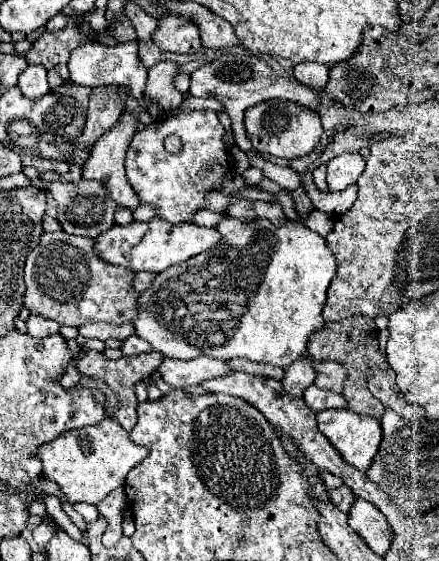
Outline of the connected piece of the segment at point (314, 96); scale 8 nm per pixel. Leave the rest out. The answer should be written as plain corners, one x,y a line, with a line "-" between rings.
222,55
216,61
198,67
190,75
189,91
194,97
214,97
214,99
222,101
224,107
226,107
226,113
230,115
230,121
232,121
234,141
248,155
250,165
252,167
258,167
264,173
266,179
270,179
270,181
274,181
280,187
290,189
290,191
292,189
298,189
302,185
300,175
296,171
290,171
290,167
282,167
282,165
276,165
276,163
266,161
262,155
258,155
256,149
252,149
252,143
246,137
246,129
244,129
244,111
248,107
252,107
252,105
258,105
258,103
270,101
270,99
286,99
286,101
298,103
298,105
302,105
306,109
312,109
312,111
318,111
320,101
336,103
336,99
332,95
324,93
324,91
316,91
316,89
310,89
306,85
300,85
298,81
290,81
286,77
276,75
272,71
272,67
264,59
254,57
254,55

